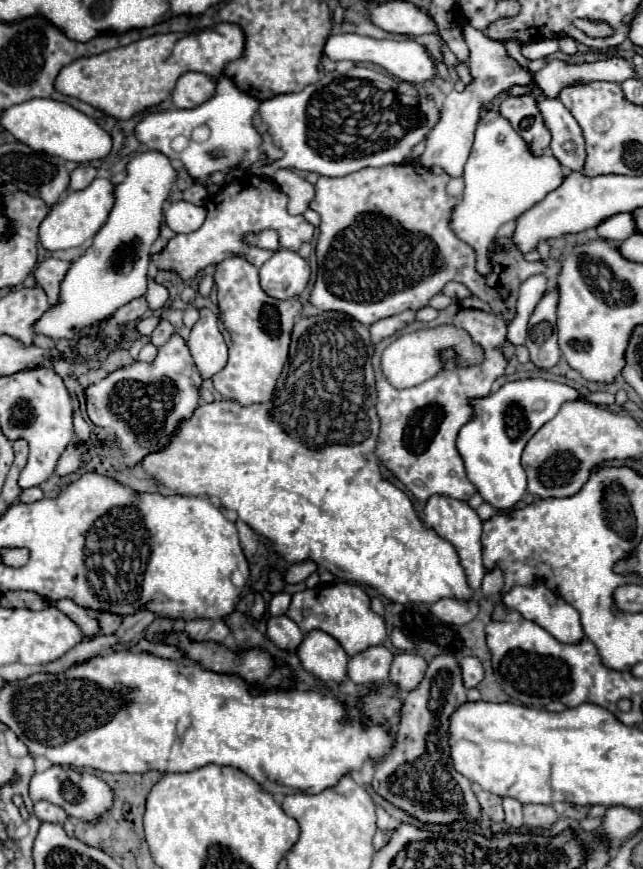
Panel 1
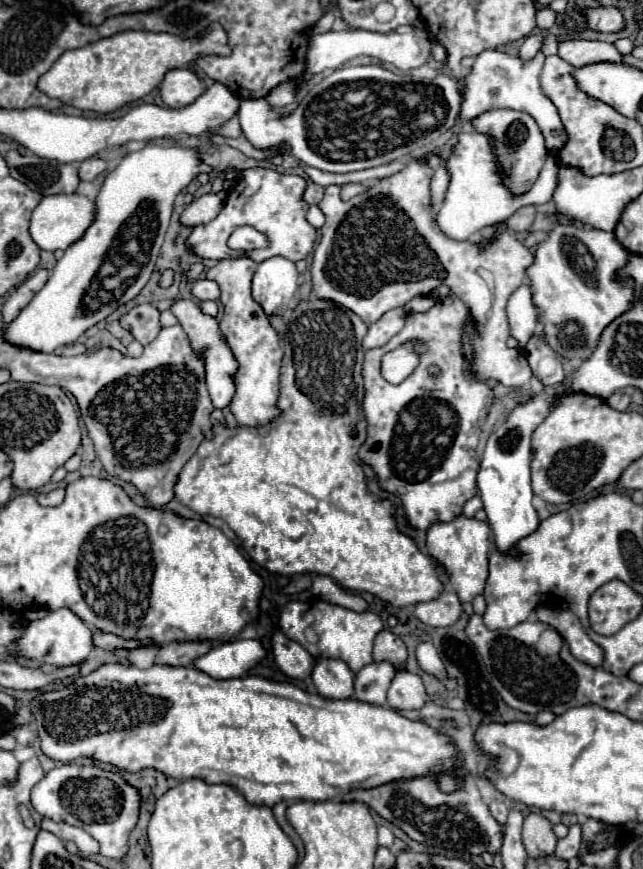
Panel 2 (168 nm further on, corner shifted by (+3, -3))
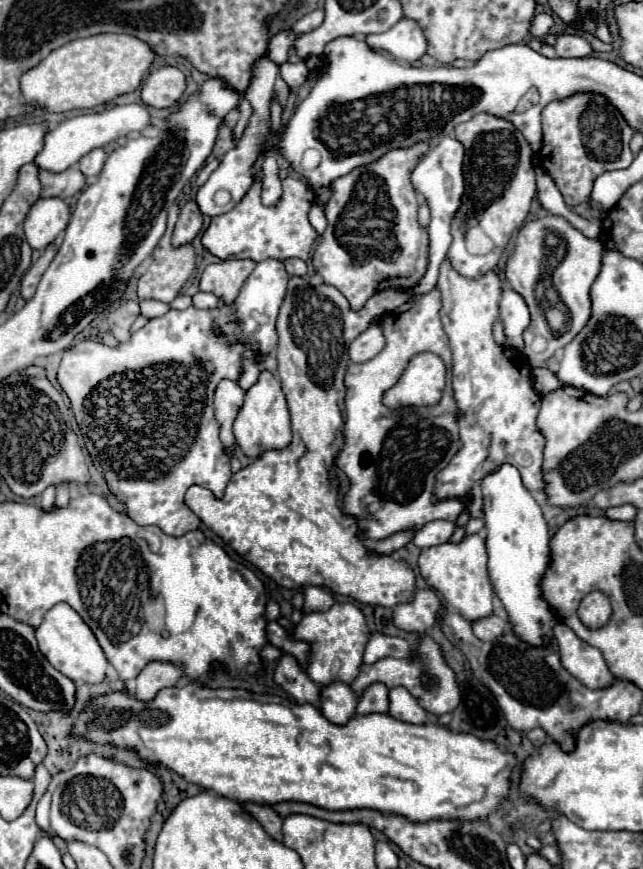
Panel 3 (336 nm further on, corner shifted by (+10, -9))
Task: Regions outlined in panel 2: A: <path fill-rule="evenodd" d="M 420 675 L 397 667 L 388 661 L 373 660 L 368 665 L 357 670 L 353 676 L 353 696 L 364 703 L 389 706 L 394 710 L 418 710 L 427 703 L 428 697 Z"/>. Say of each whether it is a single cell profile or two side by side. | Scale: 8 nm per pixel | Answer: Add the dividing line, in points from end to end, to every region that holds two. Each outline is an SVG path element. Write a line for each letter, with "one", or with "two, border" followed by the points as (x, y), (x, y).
A: two, border (396, 669), (386, 692), (387, 705)

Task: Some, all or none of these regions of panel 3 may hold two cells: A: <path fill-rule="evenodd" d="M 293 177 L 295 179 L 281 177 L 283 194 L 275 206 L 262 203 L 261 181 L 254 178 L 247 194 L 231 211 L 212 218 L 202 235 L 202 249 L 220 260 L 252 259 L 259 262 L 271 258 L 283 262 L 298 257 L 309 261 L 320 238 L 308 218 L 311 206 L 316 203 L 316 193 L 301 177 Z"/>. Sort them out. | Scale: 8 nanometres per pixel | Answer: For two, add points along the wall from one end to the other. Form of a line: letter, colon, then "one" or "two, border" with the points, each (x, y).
A: one

